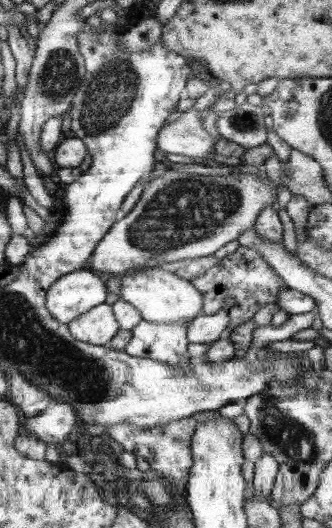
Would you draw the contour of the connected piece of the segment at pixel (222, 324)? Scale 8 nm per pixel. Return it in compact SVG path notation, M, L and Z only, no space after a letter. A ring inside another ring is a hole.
M227 298L223 308L217 314L207 316L201 314L188 323L188 340L193 344L211 344L224 335L230 325L229 308L233 305L233 298Z

